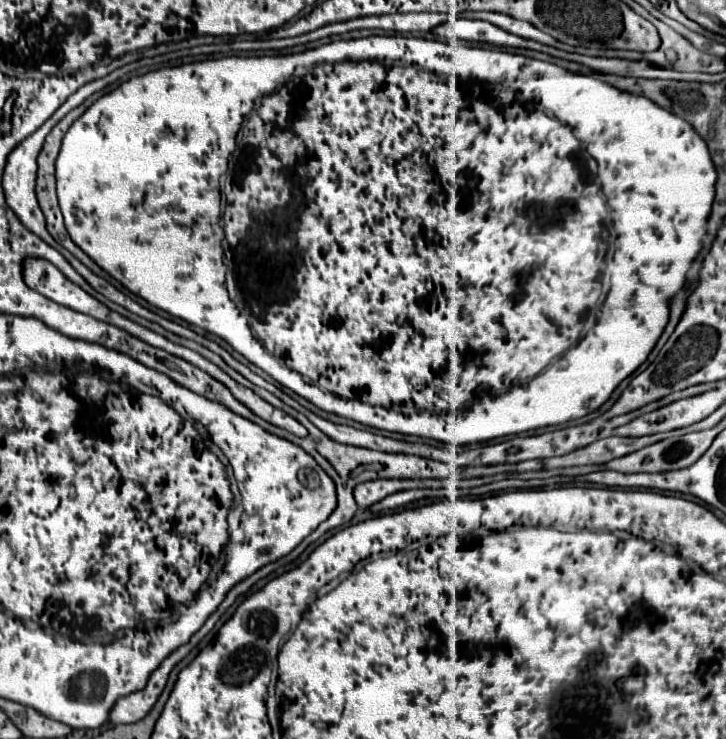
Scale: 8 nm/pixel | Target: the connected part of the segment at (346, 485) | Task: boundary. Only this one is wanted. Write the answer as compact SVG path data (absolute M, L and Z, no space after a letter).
M307 437L307 441L303 441L303 449L305 449L313 459L319 459L321 467L327 471L327 475L329 475L329 477L333 479L333 483L337 485L337 509L329 515L327 521L323 521L323 523L321 523L321 525L319 525L319 527L317 527L309 537L305 537L305 539L303 539L303 541L301 541L301 543L299 543L299 545L297 545L289 555L285 555L281 561L269 563L269 565L261 567L259 571L255 571L251 577L239 581L239 583L237 583L237 585L235 585L235 587L225 595L225 599L223 599L223 603L217 607L215 615L211 615L211 627L215 625L215 619L219 619L219 617L221 617L221 615L223 615L223 613L233 605L235 597L247 593L247 591L251 589L253 583L257 583L259 579L267 577L267 575L269 575L271 571L275 571L277 567L287 565L287 563L291 563L293 559L297 559L309 543L317 541L317 539L319 539L323 533L327 533L329 529L341 527L343 523L349 523L351 517L353 517L353 513L355 513L355 509L357 509L357 503L355 503L355 499L353 499L353 487L355 487L357 483L367 481L367 471L369 471L369 481L373 481L373 479L427 479L427 477L433 477L433 479L445 479L445 477L449 477L449 473L451 473L449 465L447 465L447 463L441 463L441 461L433 461L433 459L425 459L425 457L417 457L417 455L405 455L405 453L383 453L383 451L365 449L365 447L349 447L349 445L343 445L343 443L335 443L335 447L329 449L329 453L325 451L325 453L321 455L317 443L315 443L311 437Z

